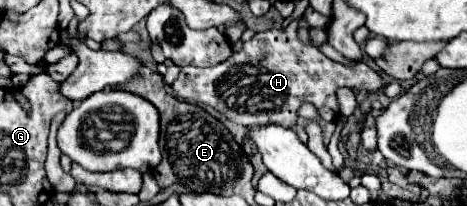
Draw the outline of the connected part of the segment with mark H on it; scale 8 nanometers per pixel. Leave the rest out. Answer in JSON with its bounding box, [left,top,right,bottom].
[171,21,385,127]

